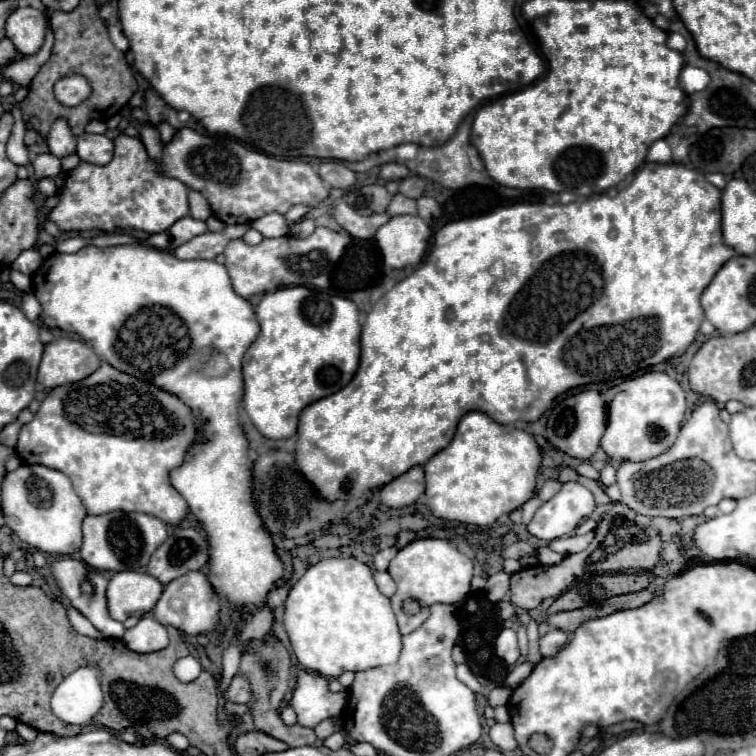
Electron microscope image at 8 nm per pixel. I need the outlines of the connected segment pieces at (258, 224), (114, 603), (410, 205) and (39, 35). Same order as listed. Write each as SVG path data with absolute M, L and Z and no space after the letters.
M279 213L263 215L261 219L255 219L251 223L251 227L257 229L263 237L281 237L281 235L289 233L289 225L285 223L285 215L279 215Z
M121 571L115 573L107 585L109 615L117 621L127 617L143 617L149 613L161 597L161 583L147 573Z
M401 193L393 197L391 205L387 207L387 215L395 217L395 215L417 215L417 205L413 199L403 197Z
M19 7L7 17L7 37L25 57L35 55L43 45L47 17L33 7Z

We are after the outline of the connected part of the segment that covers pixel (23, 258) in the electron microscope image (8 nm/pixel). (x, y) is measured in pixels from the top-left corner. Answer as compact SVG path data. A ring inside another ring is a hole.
M27 249L27 251L23 251L15 261L13 261L13 269L17 269L17 271L21 271L21 273L25 273L25 275L33 275L33 271L37 271L37 267L41 265L41 261L43 261L43 257L39 255L39 251L37 249Z

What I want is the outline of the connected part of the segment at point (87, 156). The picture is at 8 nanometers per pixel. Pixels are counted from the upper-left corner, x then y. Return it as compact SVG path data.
M81 133L77 137L77 155L91 165L107 165L113 159L113 141L107 135Z

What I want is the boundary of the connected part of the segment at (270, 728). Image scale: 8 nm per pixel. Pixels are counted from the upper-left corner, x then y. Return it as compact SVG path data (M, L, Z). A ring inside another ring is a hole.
M273 639L273 641L267 641L267 643L251 643L249 645L249 653L245 653L241 657L241 665L239 665L239 675L243 675L249 685L251 685L251 693L253 693L253 701L247 703L249 707L249 713L253 717L253 723L255 723L255 729L257 731L263 731L283 743L287 743L289 747L301 747L301 745L315 745L317 737L313 733L313 729L307 729L307 727L301 727L299 723L297 725L285 725L281 715L279 715L279 709L285 701L285 695L291 693L293 685L295 685L295 675L291 673L291 659L289 659L289 653L285 651L283 643L279 639ZM265 667L269 667L271 671L267 673Z

